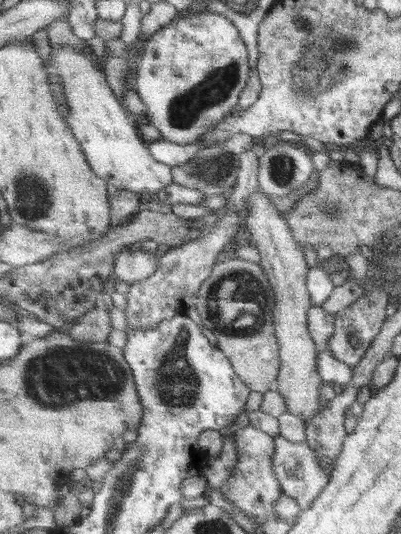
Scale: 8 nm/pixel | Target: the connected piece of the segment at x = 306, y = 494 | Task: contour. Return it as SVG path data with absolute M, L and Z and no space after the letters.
M278 435L276 437L277 454L275 454L275 471L283 484L285 494L291 495L302 506L303 510L310 510L314 501L324 492L330 484L332 470L336 464L336 458L329 462L321 462L317 452L309 445L308 441L294 443Z

